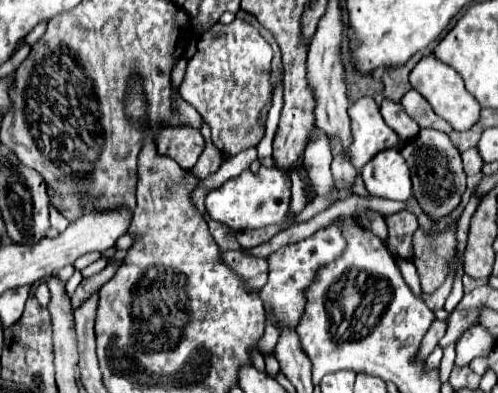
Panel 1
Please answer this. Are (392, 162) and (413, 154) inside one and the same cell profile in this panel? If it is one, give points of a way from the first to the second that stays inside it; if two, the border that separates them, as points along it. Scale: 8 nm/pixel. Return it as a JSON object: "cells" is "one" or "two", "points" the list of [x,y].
{"cells":"two","points":[[399,148],[400,154],[404,157],[404,160],[406,161],[406,164],[408,165],[408,168],[411,172],[411,179],[413,184],[413,197]]}

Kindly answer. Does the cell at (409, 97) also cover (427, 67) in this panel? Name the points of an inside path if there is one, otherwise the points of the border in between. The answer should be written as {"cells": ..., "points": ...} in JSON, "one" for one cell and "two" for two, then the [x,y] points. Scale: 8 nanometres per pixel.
{"cells":"two","points":[[412,89],[417,90],[432,105],[434,112],[438,116],[441,116],[451,124],[453,131]]}

